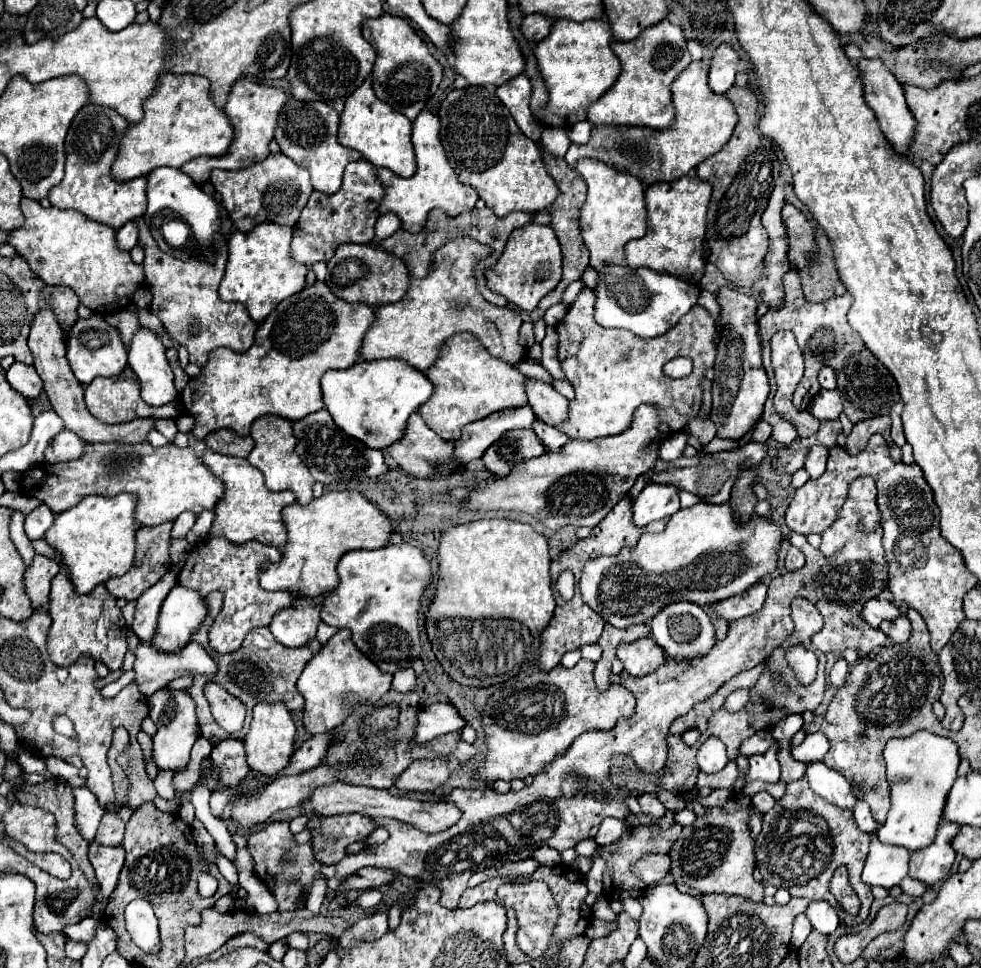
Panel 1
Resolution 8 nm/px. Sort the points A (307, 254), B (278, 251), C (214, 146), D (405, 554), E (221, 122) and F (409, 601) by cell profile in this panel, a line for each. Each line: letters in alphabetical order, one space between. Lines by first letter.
A
B
C E
D F

